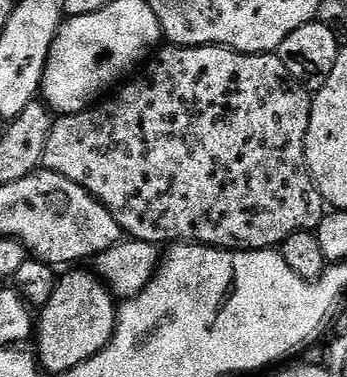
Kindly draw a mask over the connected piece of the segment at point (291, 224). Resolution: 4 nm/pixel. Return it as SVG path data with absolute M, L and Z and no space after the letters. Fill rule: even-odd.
M169 45L158 48L149 63L145 70L142 68L132 80L125 83L130 85L122 84L116 90L117 94L114 92L92 109L58 116L51 127L51 135L47 135L44 168L66 176L72 183L85 188L114 216L123 233L132 240L146 241L158 247L169 247L174 243L192 243L214 245L216 249L230 251L277 249L283 239L287 239L287 235L295 235L295 231L316 231L319 223L325 218L327 206L309 173L305 158L311 93L289 74L280 57L272 53L236 53L234 49L227 49L224 45Z

